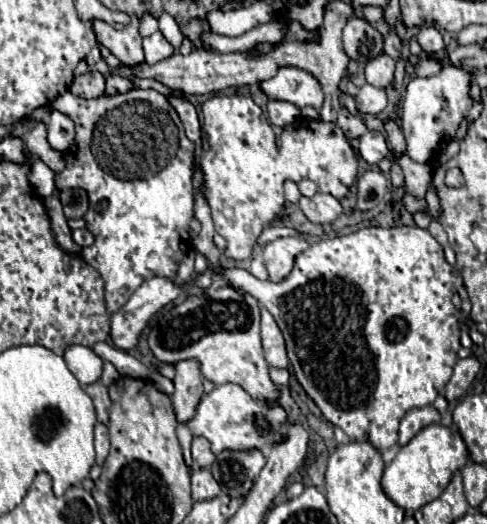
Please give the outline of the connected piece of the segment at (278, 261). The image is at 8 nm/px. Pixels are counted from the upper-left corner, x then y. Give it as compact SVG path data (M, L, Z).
M277 238L263 248L265 266L271 282L281 282L295 266L295 258L309 248L305 238Z

